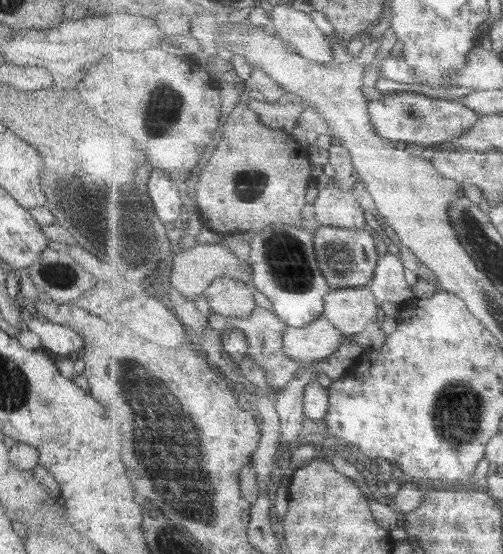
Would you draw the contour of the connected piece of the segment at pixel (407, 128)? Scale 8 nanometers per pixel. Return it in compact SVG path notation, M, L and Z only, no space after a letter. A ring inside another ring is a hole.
M396 91L384 94L380 100L369 101L369 113L376 132L381 137L404 144L418 144L423 147L433 147L447 140L465 135L483 113L473 111L463 105L461 100L433 99L416 92Z

